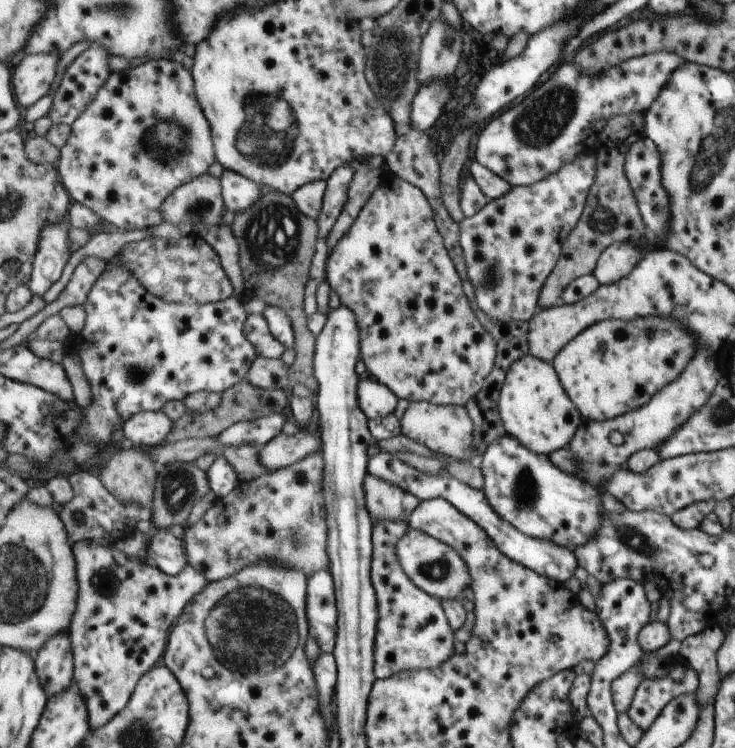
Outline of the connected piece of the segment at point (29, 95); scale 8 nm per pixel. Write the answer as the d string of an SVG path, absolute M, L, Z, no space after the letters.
M60 53L26 55L15 68L14 84L18 100L23 106L36 106L48 93L58 78Z

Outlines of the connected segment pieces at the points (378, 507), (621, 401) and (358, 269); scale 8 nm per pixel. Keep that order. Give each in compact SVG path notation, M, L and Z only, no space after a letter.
M368 475L364 481L365 504L373 523L377 521L406 521L419 505L421 500L385 482Z
M650 316L646 319L635 319L634 321L624 320L604 320L586 328L580 332L575 338L572 338L563 348L558 352L554 358L553 366L556 368L557 375L560 376L561 383L568 396L573 400L573 403L578 406L577 410L580 412L583 421L606 421L630 413L631 411L641 408L643 405L649 404L650 400L664 389L670 382L673 382L688 368L688 364L701 352L701 342L692 331L688 330L684 323L676 323L671 319L664 319L661 317Z
M385 168L380 176L379 186L371 193L370 199L360 210L348 233L336 244L334 253L330 256L328 277L326 281L333 291L338 294L341 305L349 307L357 316L360 325L362 360L366 365L367 374L377 378L377 382L384 383L398 399L412 401L427 401L436 405L461 405L465 407L482 388L485 377L492 371L497 356L497 345L494 338L480 325L474 312L468 306L468 300L462 292L462 282L455 267L448 257L442 238L436 229L430 204L424 194L412 183L400 179Z

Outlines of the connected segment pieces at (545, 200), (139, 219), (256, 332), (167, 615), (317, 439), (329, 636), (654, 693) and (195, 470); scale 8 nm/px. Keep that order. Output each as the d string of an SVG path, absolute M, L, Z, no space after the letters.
M594 151L582 153L573 162L563 165L557 173L550 174L533 186L513 187L506 196L490 201L475 216L465 217L459 223L458 241L475 303L488 319L496 323L529 322L537 314L544 280L548 279L558 263L569 228L577 225L584 211L586 198L596 180L596 164Z
M167 58L149 60L137 68L126 71L116 71L105 85L97 99L92 103L86 113L73 125L73 134L68 145L62 149L61 163L58 164L61 172L62 183L68 188L70 195L89 208L92 208L103 220L112 223L118 230L132 231L136 229L148 229L159 226L166 220L163 218L161 209L165 201L183 185L194 181L196 178L206 175L217 160L216 140L213 138L213 126L206 117L201 100L197 96L197 82L192 70L183 66L179 58Z
M254 314L249 316L246 326L246 335L249 340L257 347L257 354L268 359L281 359L284 352L288 350L272 333L269 321L265 315Z
M81 541L74 544L74 551L81 586L77 613L70 630L76 651L75 685L80 687L89 703L93 728L101 729L129 706L142 678L163 663L173 628L194 598L208 589L211 581L191 565L177 576L167 574L149 561L142 563L141 559L130 559L116 545Z
M305 428L299 434L281 433L261 448L262 463L271 471L293 466L321 450L321 436Z
M321 569L308 576L306 592L306 618L310 636L320 645L322 653L333 653L337 641L337 621L340 608L337 607L336 584L328 569Z
M670 666L662 677L647 677L641 682L628 708L628 716L644 732L668 702L684 694L696 694L699 688L700 678L691 666Z
M175 463L160 467L157 498L150 518L156 530L168 531L173 525L188 526L196 504L212 491L209 475L194 463Z

